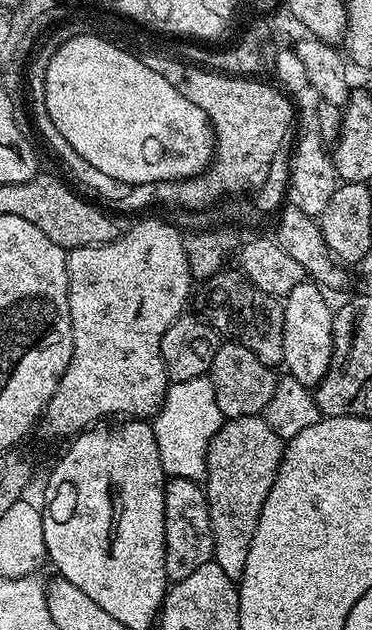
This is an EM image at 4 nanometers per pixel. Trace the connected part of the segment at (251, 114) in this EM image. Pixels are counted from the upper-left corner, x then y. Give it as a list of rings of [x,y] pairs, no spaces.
[[[158,52],[145,53],[141,59],[148,70],[156,70],[156,74],[176,86],[184,98],[204,110],[214,130],[217,163],[230,164],[228,168],[231,173],[259,172],[260,181],[268,178],[272,158],[276,158],[276,150],[287,143],[290,123],[296,120],[291,101],[277,87],[269,88],[268,85],[261,84],[258,78],[223,75],[181,59],[178,61],[170,56],[161,56]]]

